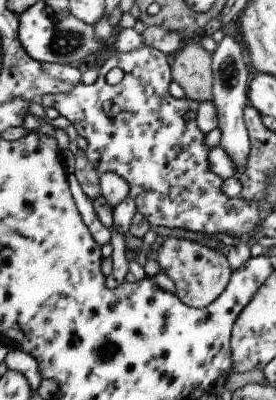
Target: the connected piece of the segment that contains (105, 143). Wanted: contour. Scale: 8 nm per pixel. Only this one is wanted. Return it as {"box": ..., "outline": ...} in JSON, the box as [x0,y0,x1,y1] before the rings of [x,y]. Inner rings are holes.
{"box":[37,46,260,240],"outline":[[[144,46],[143,48],[136,49],[131,52],[118,52],[117,55],[113,55],[111,59],[107,59],[105,64],[99,69],[99,77],[92,85],[84,85],[80,82],[71,92],[67,94],[48,94],[39,97],[37,100],[40,105],[55,108],[59,114],[67,120],[69,120],[70,125],[77,130],[79,134],[79,139],[81,140],[87,155],[87,159],[95,171],[99,175],[105,174],[106,172],[112,172],[118,174],[122,179],[128,184],[129,194],[128,197],[135,203],[136,211],[143,215],[143,217],[149,222],[152,227],[169,227],[183,229],[186,231],[192,231],[195,233],[201,233],[206,235],[229,235],[233,240],[235,238],[251,238],[260,236],[260,210],[259,207],[251,200],[245,200],[240,196],[235,198],[229,198],[221,190],[224,180],[215,173],[211,172],[210,162],[208,161],[210,149],[205,144],[206,134],[201,132],[201,129],[197,126],[196,116],[200,103],[194,100],[184,98],[175,99],[169,92],[169,85],[172,82],[171,69],[170,69],[170,57],[163,54],[161,51],[154,49],[150,46]],[[113,68],[119,68],[123,70],[125,76],[117,85],[109,85],[106,81],[106,75]]]}

